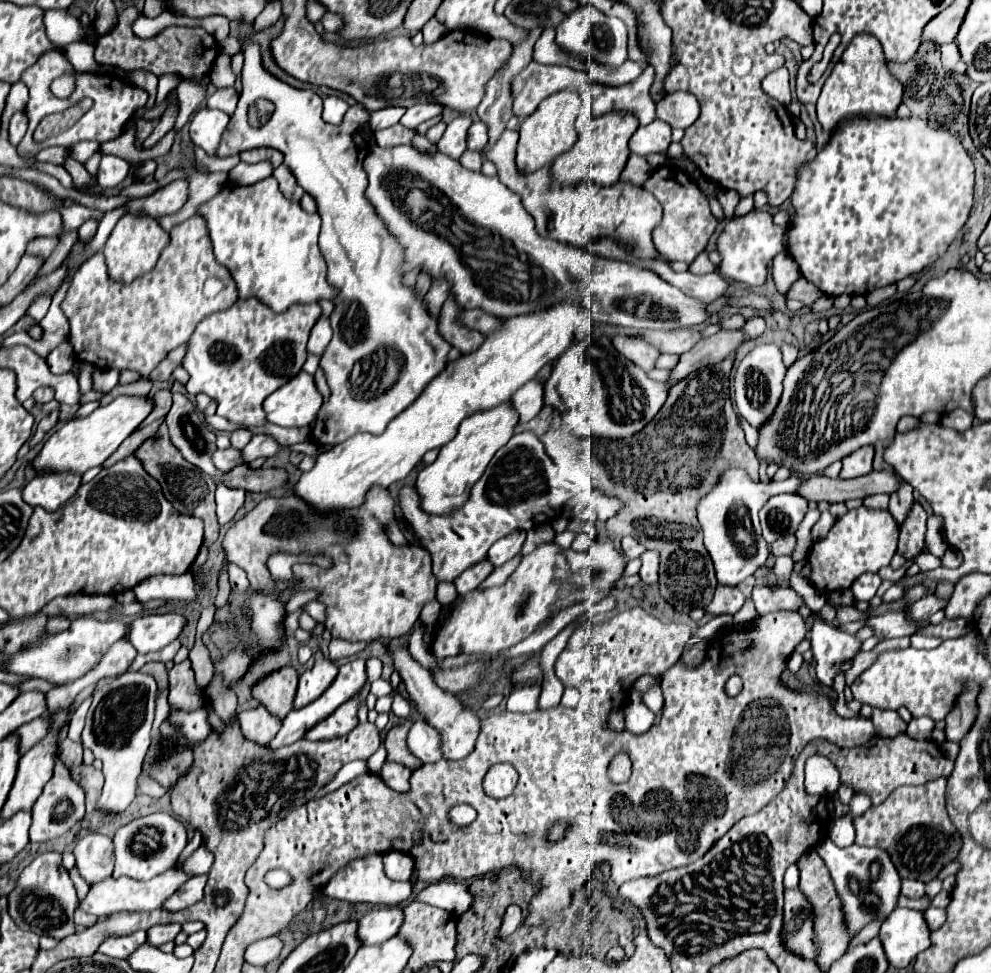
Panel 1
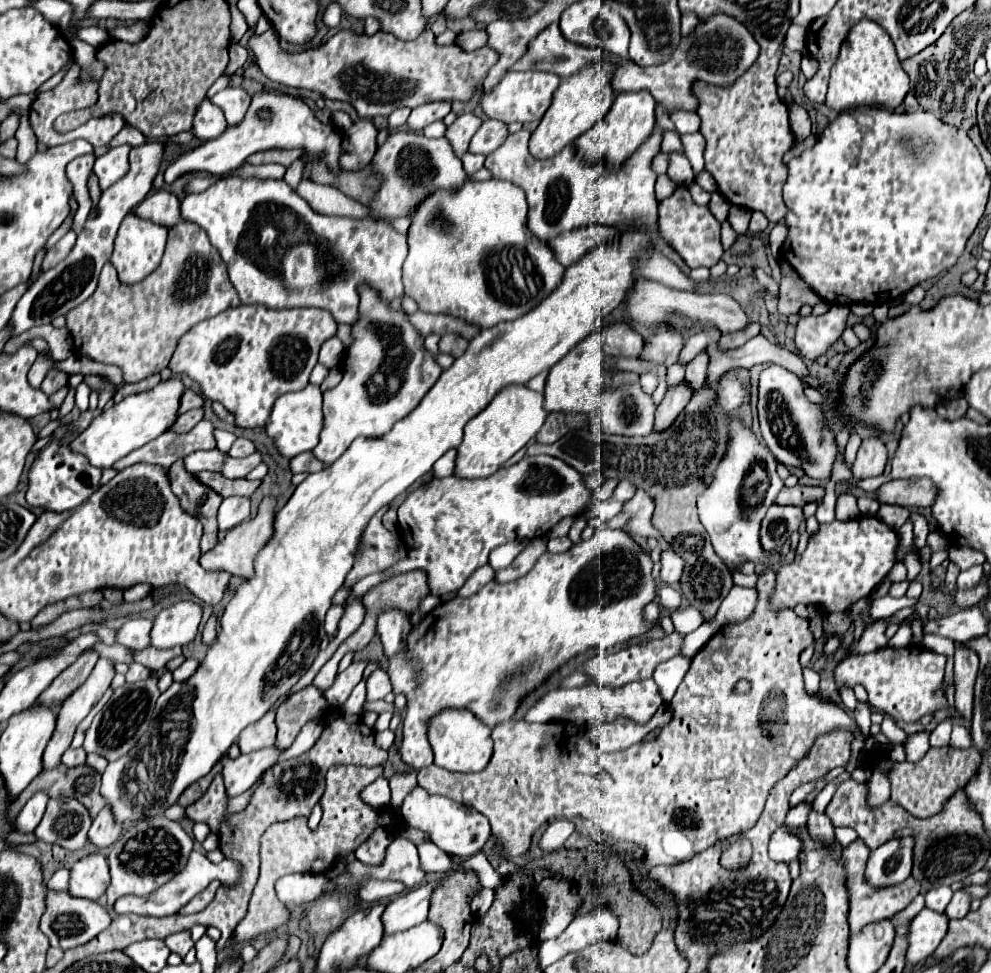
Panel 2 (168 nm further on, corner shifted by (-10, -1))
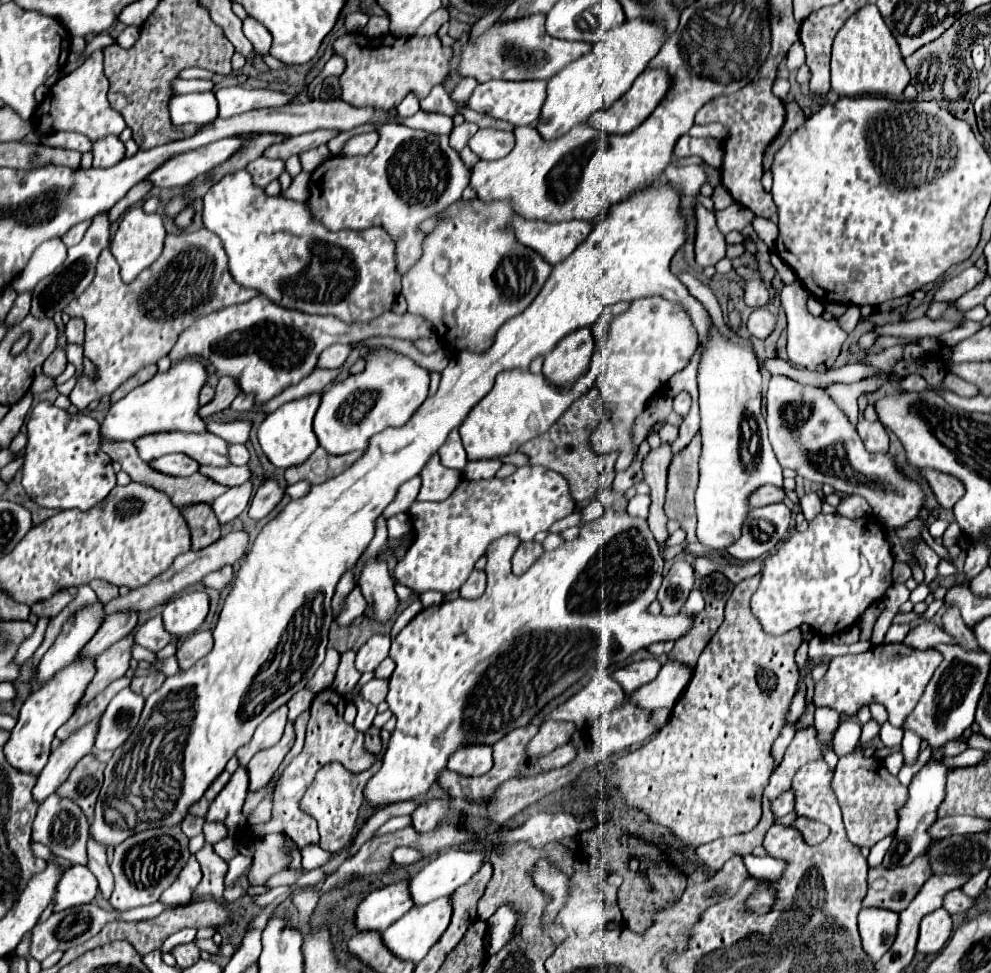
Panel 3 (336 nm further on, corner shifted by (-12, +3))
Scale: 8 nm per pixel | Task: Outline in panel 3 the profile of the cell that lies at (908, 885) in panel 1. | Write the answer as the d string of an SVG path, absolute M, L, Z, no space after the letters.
M952 889L952 891L948 891L948 895L944 895L942 907L944 907L950 915L954 915L954 913L964 913L964 911L968 911L968 909L972 907L972 903L974 903L972 897L964 895L960 889Z

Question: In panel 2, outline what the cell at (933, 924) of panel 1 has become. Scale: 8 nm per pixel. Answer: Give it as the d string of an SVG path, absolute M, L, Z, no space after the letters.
M958 891L958 893L954 893L954 897L946 909L946 915L950 919L962 919L970 911L970 903L972 903L972 897L966 891Z

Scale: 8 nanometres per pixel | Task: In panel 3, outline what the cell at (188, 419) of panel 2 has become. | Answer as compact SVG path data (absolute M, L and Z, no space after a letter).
M222 377L222 379L218 381L214 399L212 399L208 405L200 407L200 409L198 409L198 415L200 415L202 419L206 419L206 417L210 417L210 415L214 415L214 413L218 413L218 411L228 409L230 403L234 401L234 397L236 397L238 393L240 393L238 385L236 385L230 377Z

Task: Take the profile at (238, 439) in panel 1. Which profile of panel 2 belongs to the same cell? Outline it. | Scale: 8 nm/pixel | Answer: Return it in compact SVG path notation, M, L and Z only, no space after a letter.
M238 437L236 441L234 441L234 445L230 447L230 451L228 451L228 455L230 457L248 457L248 455L252 455L256 449L254 449L254 443L252 441L248 441L248 439L244 439L244 437Z

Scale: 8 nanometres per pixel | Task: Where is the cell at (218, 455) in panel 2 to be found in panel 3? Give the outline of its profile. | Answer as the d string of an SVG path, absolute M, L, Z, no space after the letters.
M168 453L150 465L160 473L178 475L178 477L188 477L200 469L200 463L196 463L194 459L188 459L188 455L180 455L180 453Z

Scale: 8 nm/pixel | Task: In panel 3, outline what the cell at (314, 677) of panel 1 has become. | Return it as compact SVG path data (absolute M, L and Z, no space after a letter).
M374 635L370 637L356 655L356 669L360 673L374 671L382 659L389 656L391 638L388 635Z

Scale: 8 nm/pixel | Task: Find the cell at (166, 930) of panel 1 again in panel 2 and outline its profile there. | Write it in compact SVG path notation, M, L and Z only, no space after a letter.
M182 931L182 933L174 933L170 937L166 937L164 941L168 945L168 949L172 953L178 953L180 957L184 957L192 947L194 947L194 941L190 939L190 933L188 931Z

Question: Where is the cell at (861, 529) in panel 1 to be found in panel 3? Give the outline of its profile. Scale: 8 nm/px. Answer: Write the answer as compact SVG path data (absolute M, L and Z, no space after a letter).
M820 513L810 521L804 533L792 533L790 539L764 561L760 587L752 595L752 613L770 635L782 635L794 627L800 627L802 623L812 625L822 635L840 633L854 625L868 605L884 597L886 589L892 585L892 565L894 557L886 529L874 515L848 519L838 513Z

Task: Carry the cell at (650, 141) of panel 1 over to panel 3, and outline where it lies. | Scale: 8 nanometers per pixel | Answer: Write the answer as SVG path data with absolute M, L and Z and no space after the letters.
M690 165L690 167L672 167L664 171L666 179L682 193L682 195L690 195L694 197L700 191L700 185L706 183L706 175L698 165Z

